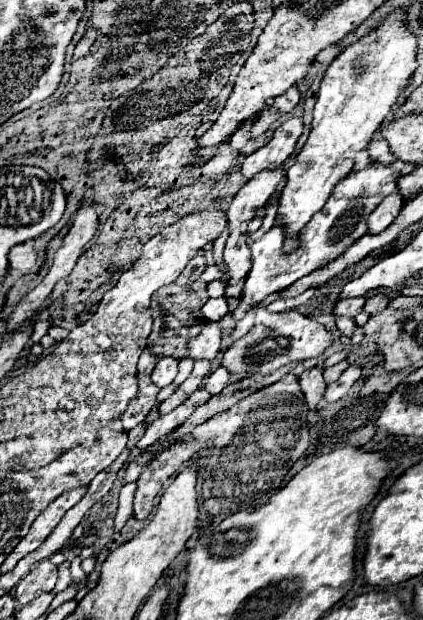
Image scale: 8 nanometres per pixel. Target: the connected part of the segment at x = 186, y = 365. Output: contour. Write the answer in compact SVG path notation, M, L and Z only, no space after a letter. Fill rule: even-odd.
M184 357L184 359L180 361L180 371L178 371L176 379L172 381L172 385L180 385L180 383L190 375L190 371L192 371L192 359L190 359L190 357Z

